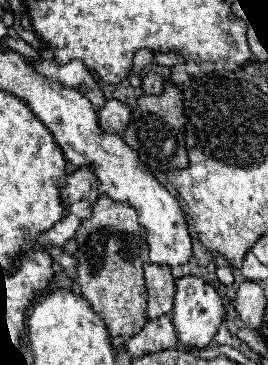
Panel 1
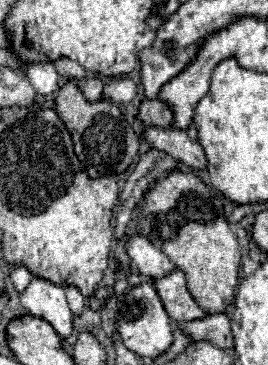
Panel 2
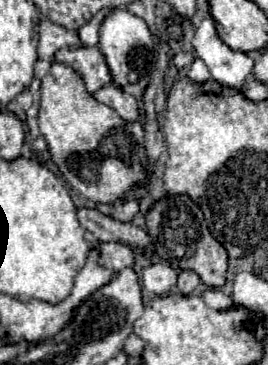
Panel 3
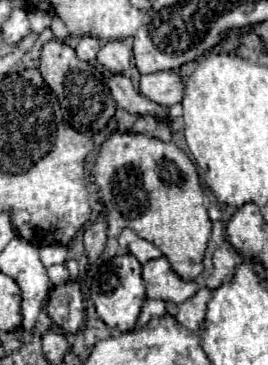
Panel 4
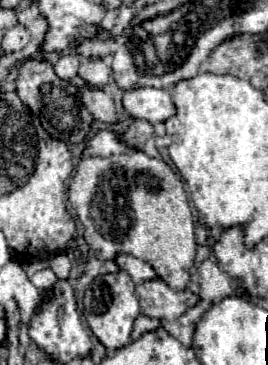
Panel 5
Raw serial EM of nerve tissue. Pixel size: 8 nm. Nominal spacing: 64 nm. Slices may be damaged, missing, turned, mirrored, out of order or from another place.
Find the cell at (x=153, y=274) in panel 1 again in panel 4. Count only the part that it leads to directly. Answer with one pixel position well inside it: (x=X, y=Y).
(x=161, y=283)

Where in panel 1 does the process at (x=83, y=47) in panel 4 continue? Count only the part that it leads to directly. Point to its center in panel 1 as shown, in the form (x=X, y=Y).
(x=152, y=84)

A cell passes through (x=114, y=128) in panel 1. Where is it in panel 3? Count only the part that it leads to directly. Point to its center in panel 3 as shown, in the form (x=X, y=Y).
(x=114, y=257)

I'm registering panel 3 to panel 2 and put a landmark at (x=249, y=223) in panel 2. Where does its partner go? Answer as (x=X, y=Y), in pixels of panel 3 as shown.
(x=26, y=147)

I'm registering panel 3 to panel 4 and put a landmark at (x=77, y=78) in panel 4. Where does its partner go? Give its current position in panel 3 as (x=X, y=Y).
(x=193, y=257)

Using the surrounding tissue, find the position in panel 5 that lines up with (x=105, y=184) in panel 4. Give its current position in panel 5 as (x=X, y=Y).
(x=92, y=206)

